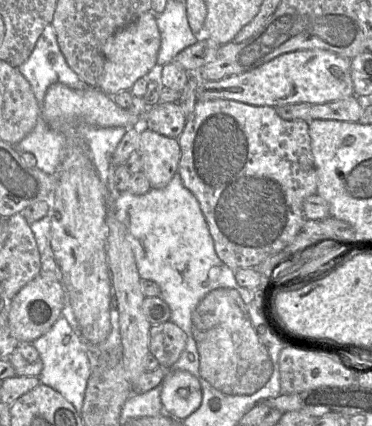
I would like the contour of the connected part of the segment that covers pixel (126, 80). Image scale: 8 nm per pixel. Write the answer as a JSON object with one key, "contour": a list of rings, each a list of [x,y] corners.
{"contour":[[[145,12],[107,40],[104,45],[105,63],[100,76],[99,89],[109,96],[123,90],[130,90],[139,78],[145,77],[157,64],[161,36],[156,18],[154,12]]]}

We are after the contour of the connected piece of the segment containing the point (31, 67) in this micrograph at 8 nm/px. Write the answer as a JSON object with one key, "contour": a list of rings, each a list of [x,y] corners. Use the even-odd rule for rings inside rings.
{"contour":[[[51,23],[44,28],[29,58],[17,67],[18,71],[29,82],[41,107],[41,114],[48,87],[51,84],[60,83],[59,76],[54,74],[56,71],[53,71],[53,66],[55,66],[53,53],[61,53],[61,51],[57,42],[56,31]]]}

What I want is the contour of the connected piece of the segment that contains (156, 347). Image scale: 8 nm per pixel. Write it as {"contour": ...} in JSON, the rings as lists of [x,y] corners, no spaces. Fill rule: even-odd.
{"contour":[[[171,321],[150,328],[149,350],[160,366],[170,369],[185,349],[187,334]]]}

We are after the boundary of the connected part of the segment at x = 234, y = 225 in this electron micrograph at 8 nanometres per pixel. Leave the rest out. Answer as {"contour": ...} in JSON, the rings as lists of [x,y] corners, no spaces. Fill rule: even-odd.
{"contour":[[[225,99],[197,101],[194,110],[186,121],[184,130],[178,138],[178,142],[181,149],[181,158],[177,172],[185,188],[197,199],[214,241],[215,251],[227,266],[233,270],[257,268],[263,261],[283,250],[295,239],[307,220],[303,211],[303,203],[307,197],[317,194],[318,188],[318,175],[311,151],[308,122],[301,119],[284,120],[271,106],[254,106]]]}

